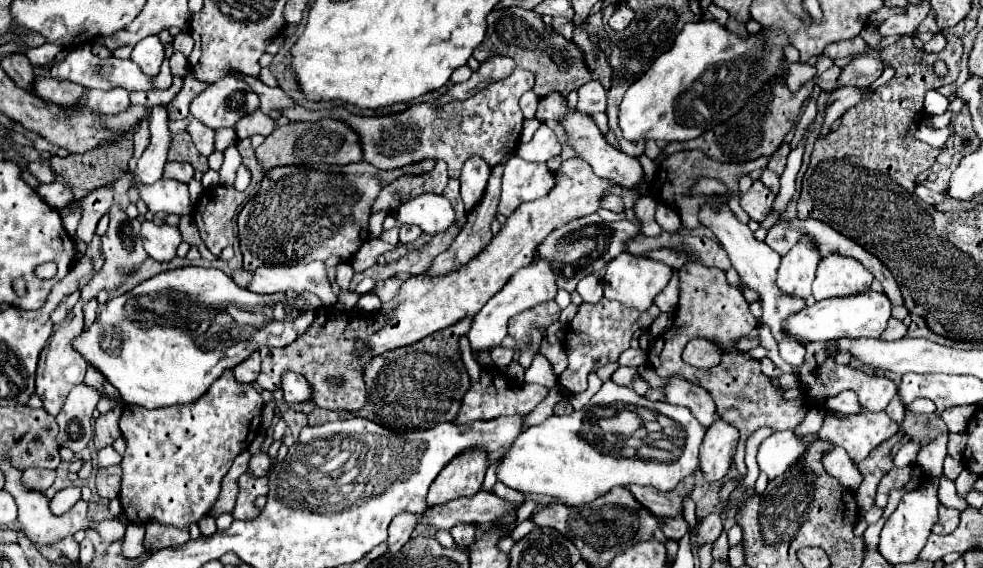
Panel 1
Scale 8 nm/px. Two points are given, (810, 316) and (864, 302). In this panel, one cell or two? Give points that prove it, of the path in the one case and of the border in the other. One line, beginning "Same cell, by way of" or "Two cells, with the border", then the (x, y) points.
Same cell, by way of (837, 314)

